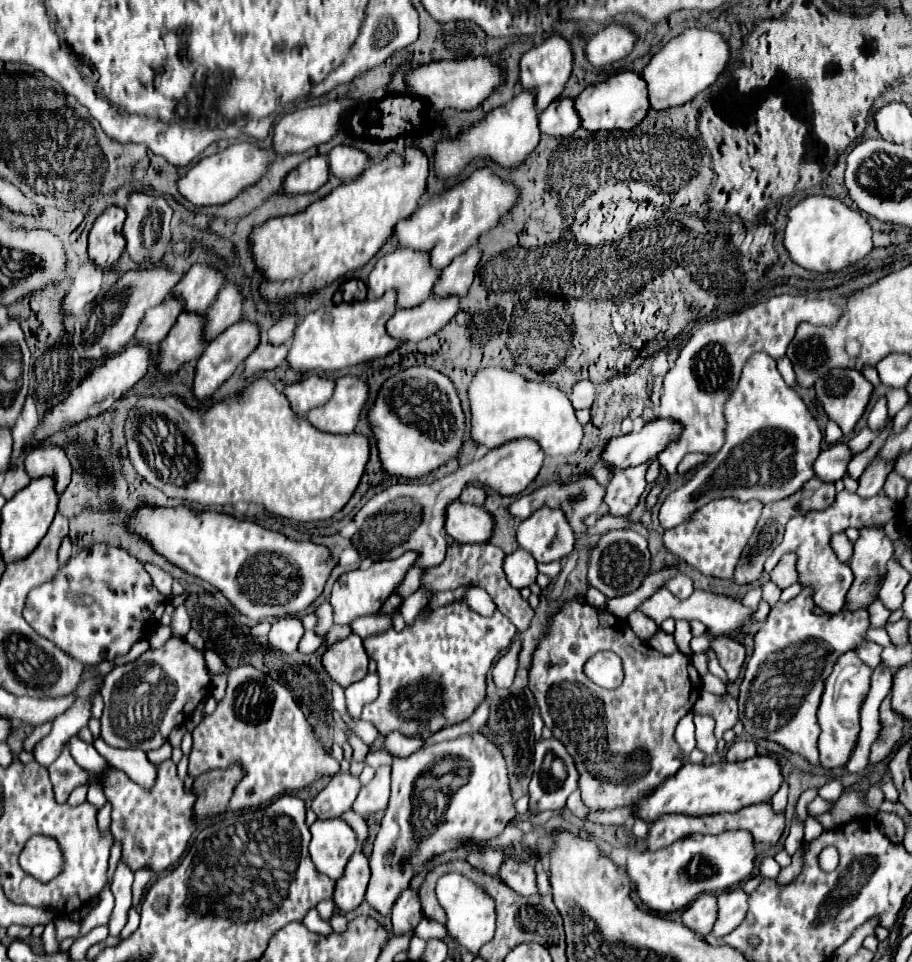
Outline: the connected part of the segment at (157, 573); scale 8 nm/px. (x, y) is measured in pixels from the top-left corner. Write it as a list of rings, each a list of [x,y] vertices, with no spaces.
[[[144,563],[144,569],[150,573],[150,577],[152,577],[152,581],[154,581],[154,585],[156,585],[156,589],[164,595],[164,597],[168,597],[168,593],[170,593],[170,589],[172,589],[172,575],[170,573],[166,573],[164,569],[160,569],[160,567],[156,567],[156,565],[152,565],[152,563]]]

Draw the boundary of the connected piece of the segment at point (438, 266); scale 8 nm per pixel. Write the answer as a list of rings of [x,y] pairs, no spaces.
[[[478,169],[472,177],[454,185],[452,189],[432,199],[424,197],[414,215],[396,223],[392,239],[398,241],[400,247],[428,253],[432,269],[442,271],[454,257],[462,255],[462,251],[476,245],[476,239],[488,229],[492,229],[498,219],[514,207],[516,195],[518,189],[514,185],[500,181],[490,169]]]

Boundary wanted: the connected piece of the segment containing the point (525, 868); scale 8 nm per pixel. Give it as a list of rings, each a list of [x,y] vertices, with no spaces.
[[[510,857],[508,863],[500,867],[500,879],[514,891],[520,891],[520,895],[534,895],[538,891],[532,859]]]

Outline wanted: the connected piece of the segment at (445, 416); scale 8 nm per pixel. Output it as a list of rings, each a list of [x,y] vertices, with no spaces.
[[[410,367],[388,379],[368,413],[378,439],[380,461],[390,475],[418,479],[456,459],[464,443],[466,415],[450,377],[430,367]]]

